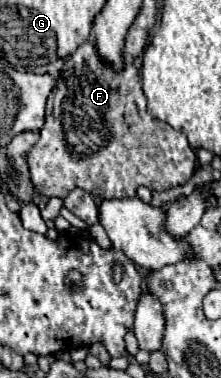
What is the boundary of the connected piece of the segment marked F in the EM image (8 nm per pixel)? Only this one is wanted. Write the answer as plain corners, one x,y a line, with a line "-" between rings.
87,40
67,58
63,74
57,80
55,90
47,100
47,120
41,130
39,142
27,154
27,166
31,182
37,194
47,198
65,198
75,186
87,190
95,198
133,198
139,186
147,186
155,192
185,184
195,170
195,152
183,132
173,130
169,124
153,118
145,106
145,94
135,66
125,64
123,72
101,64
93,42

